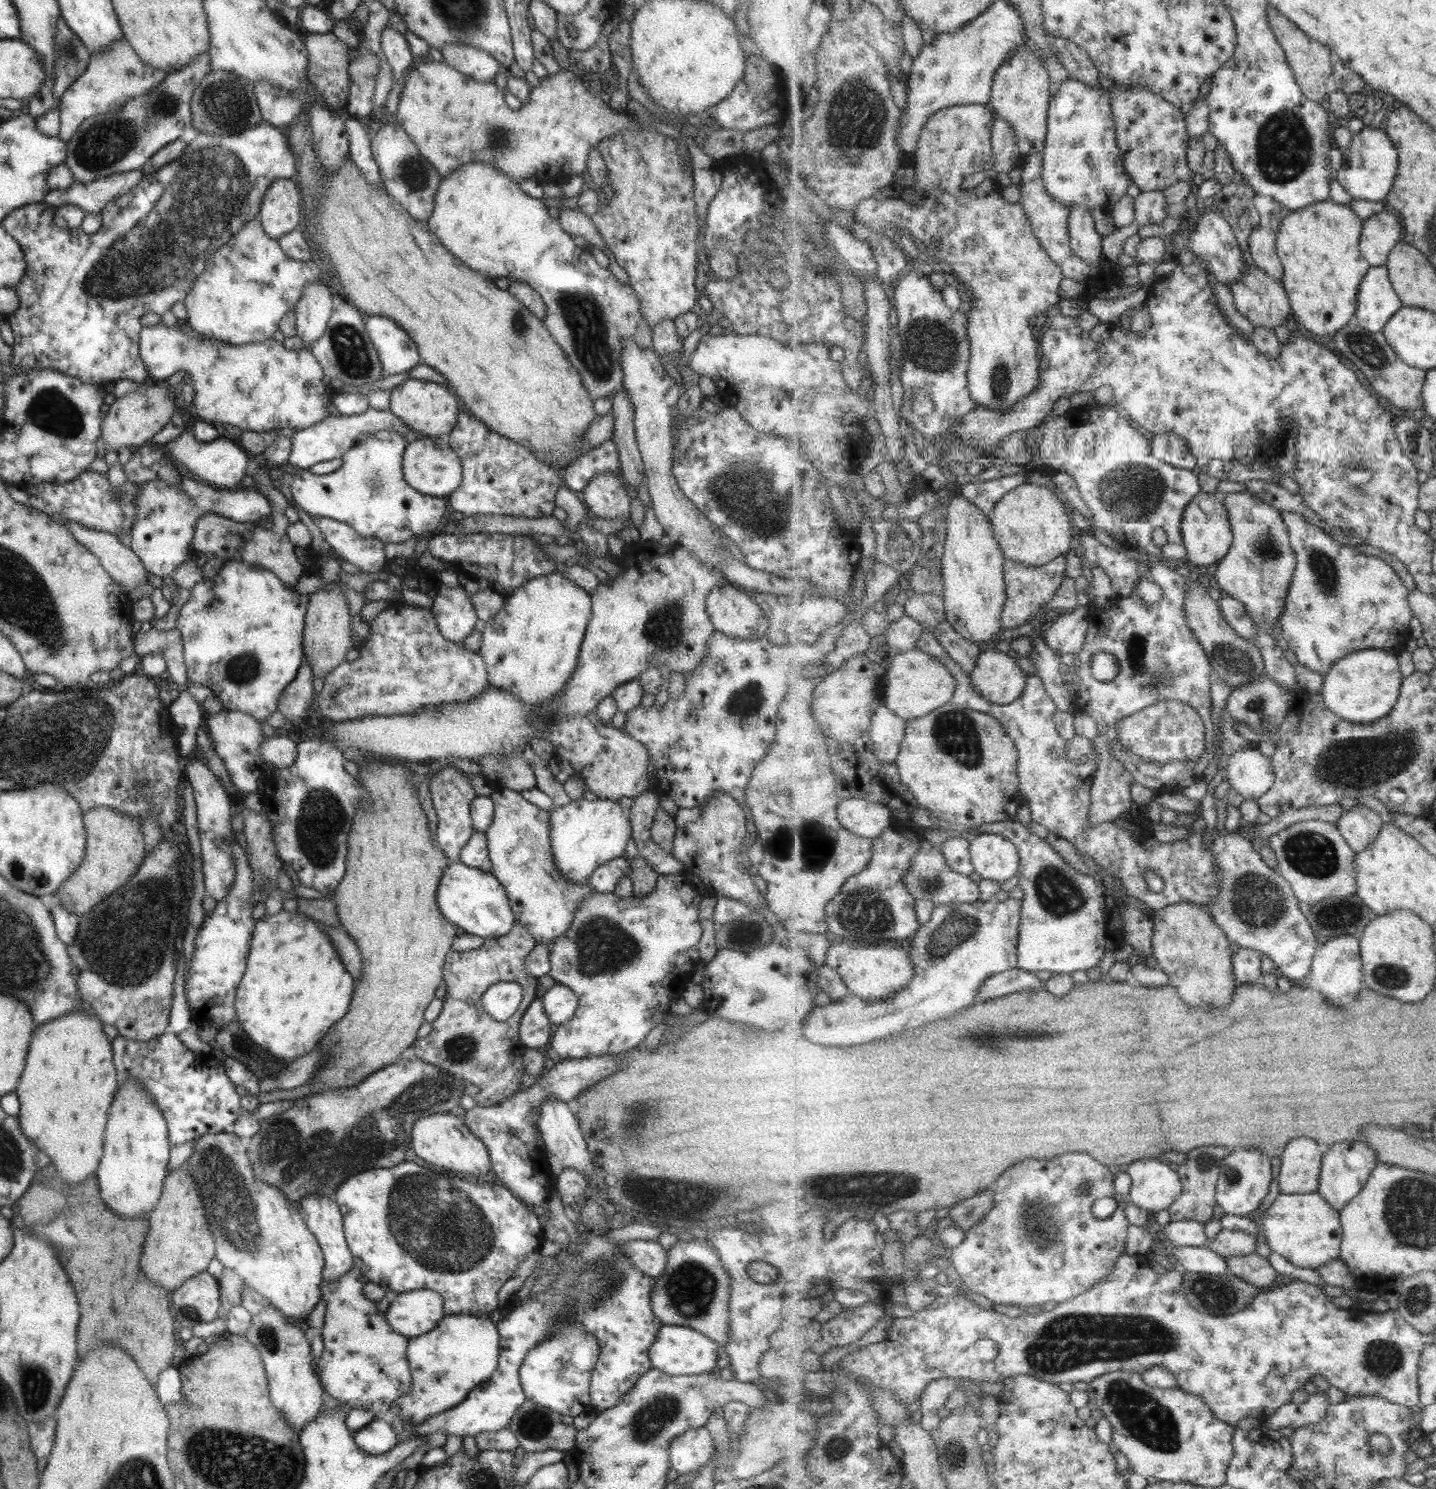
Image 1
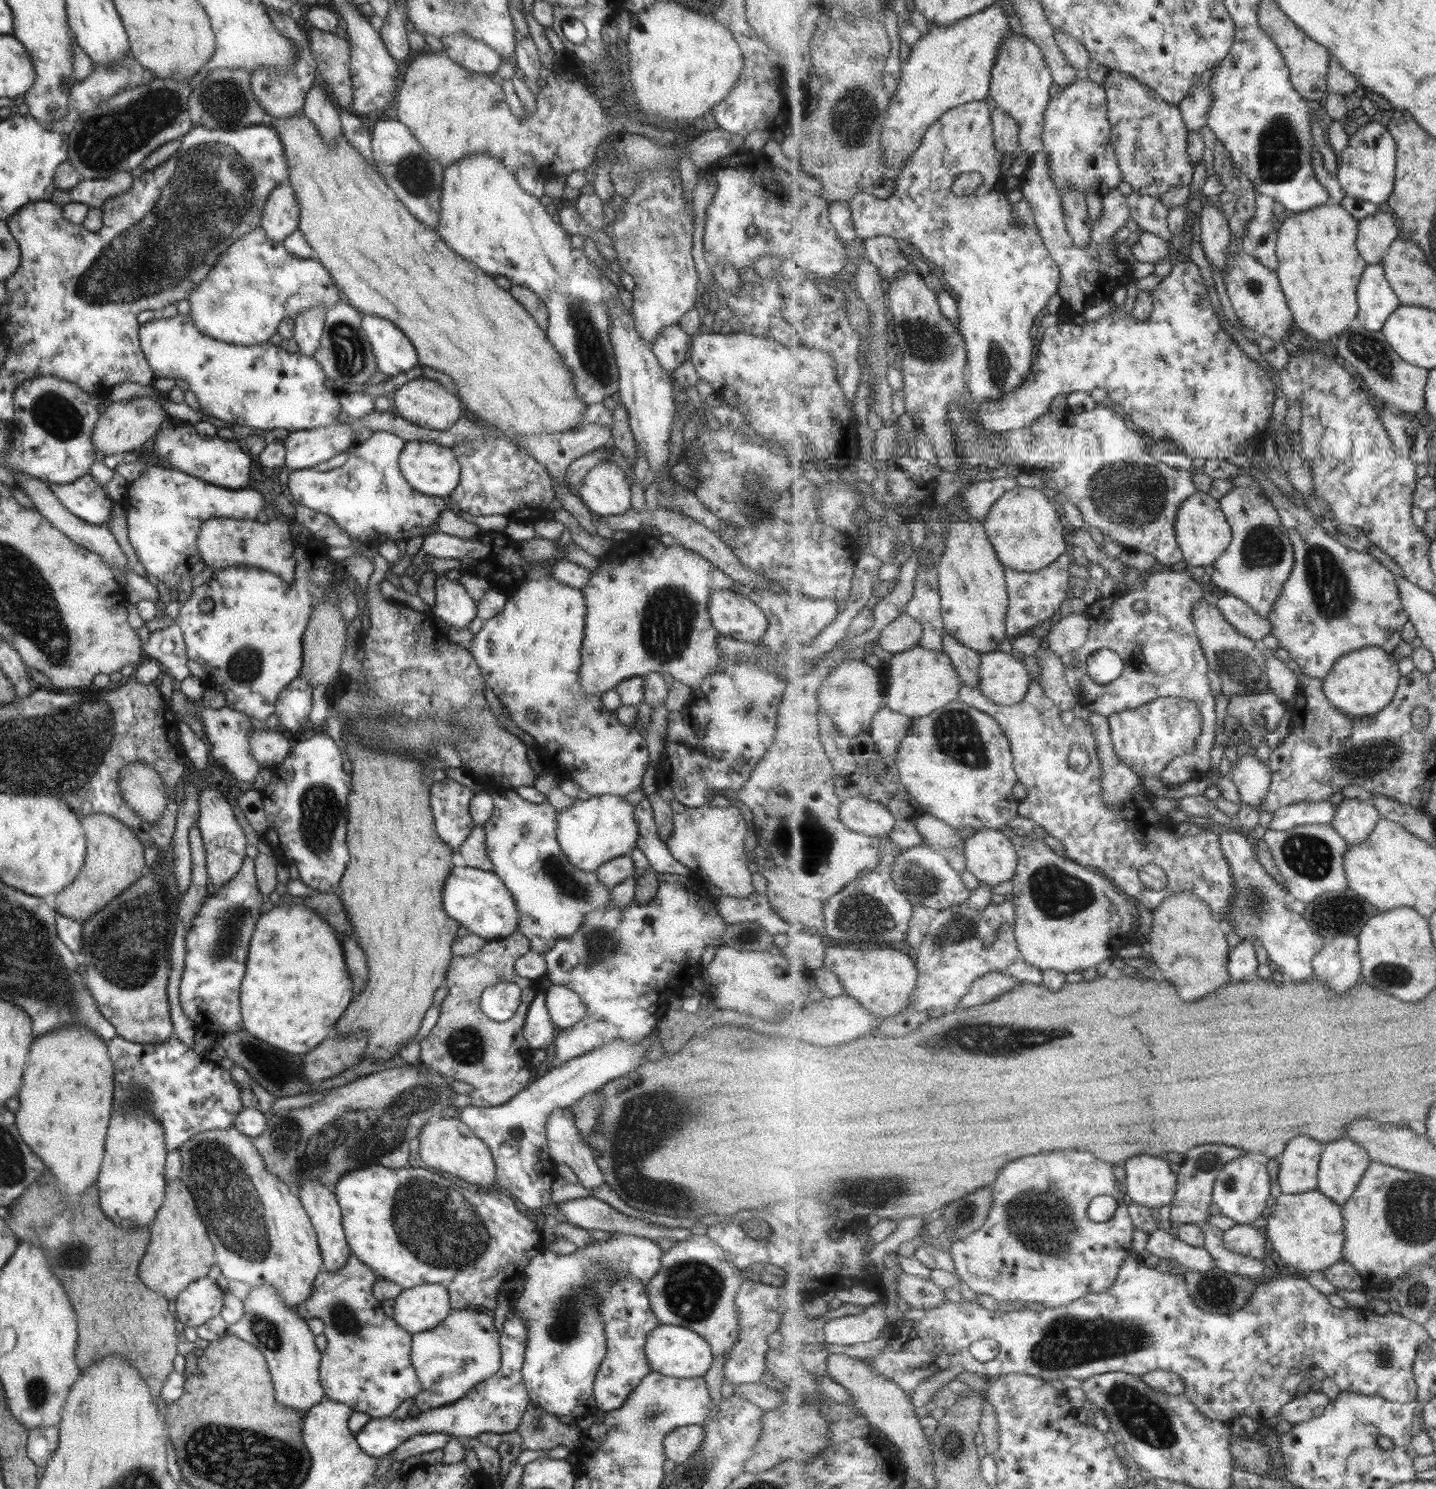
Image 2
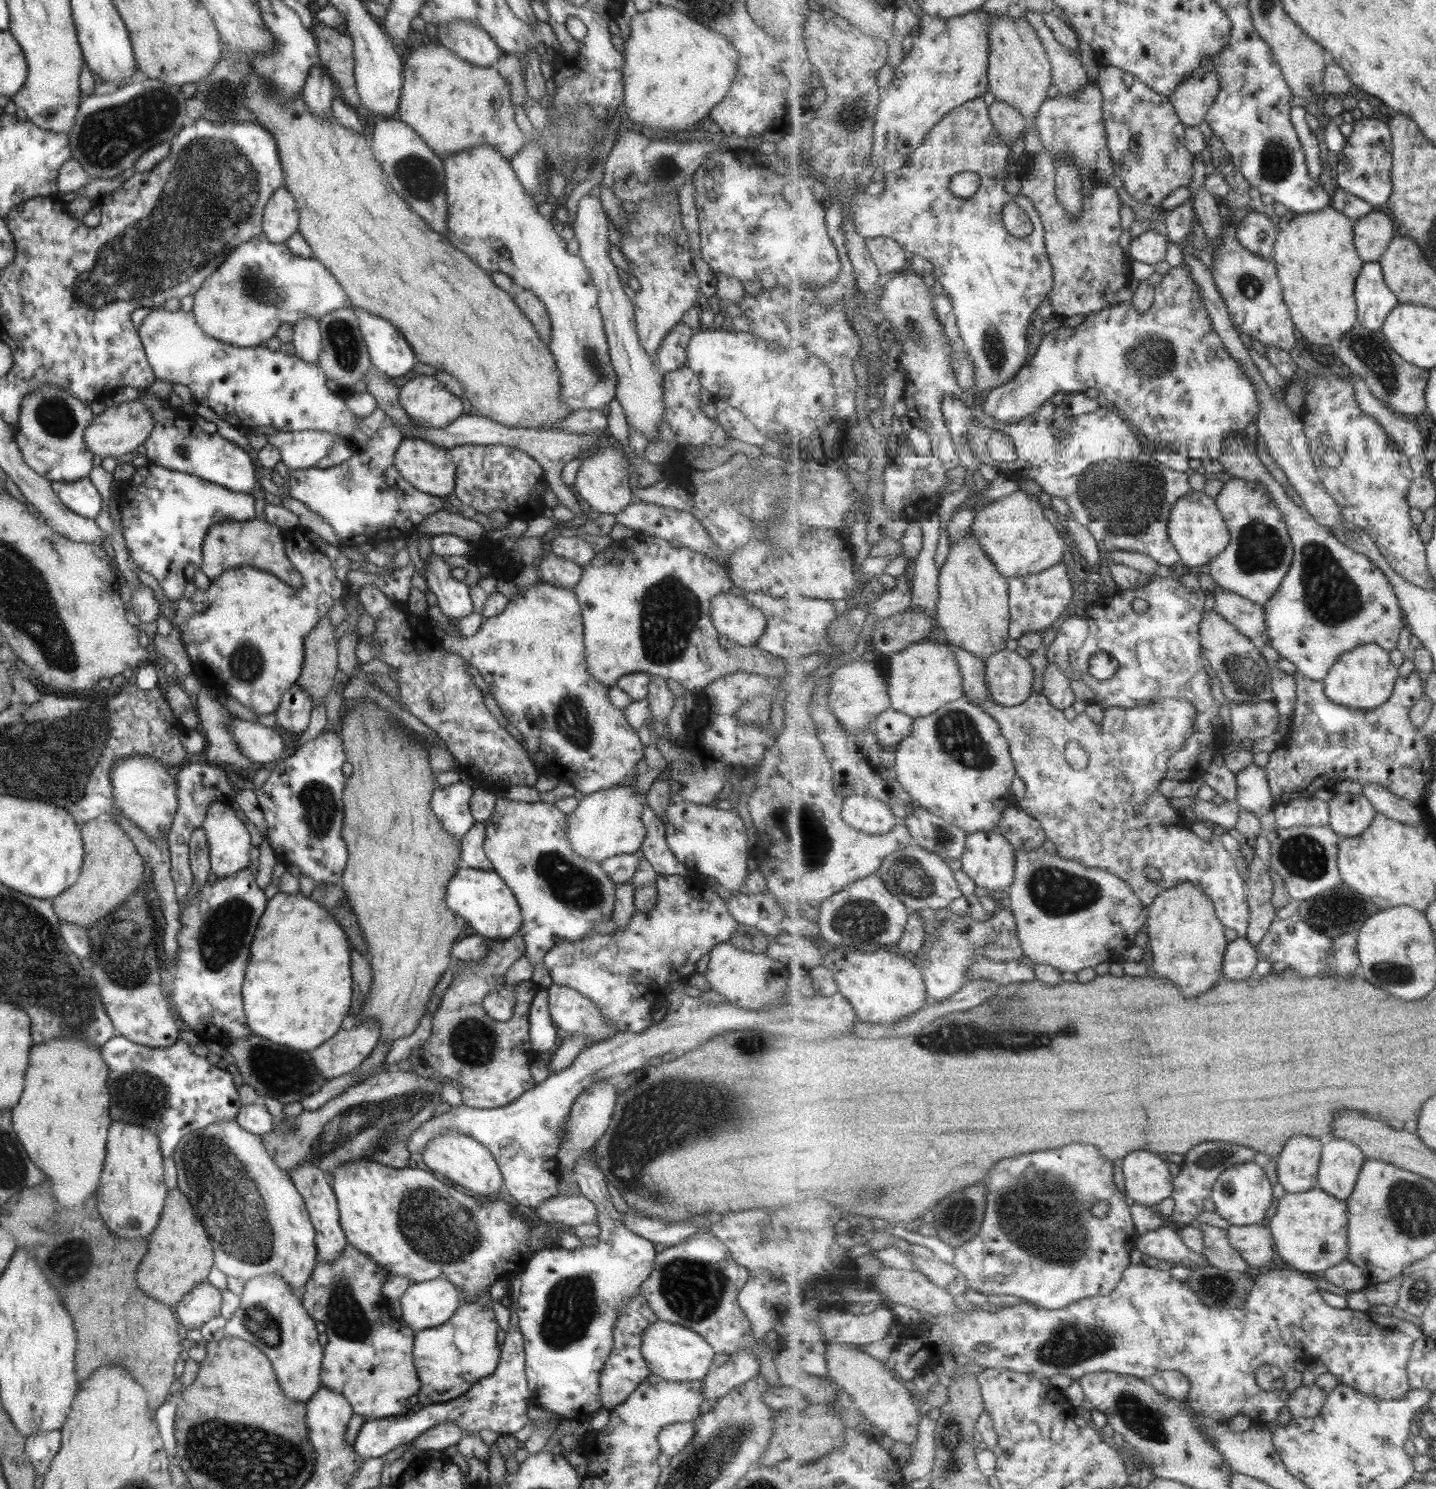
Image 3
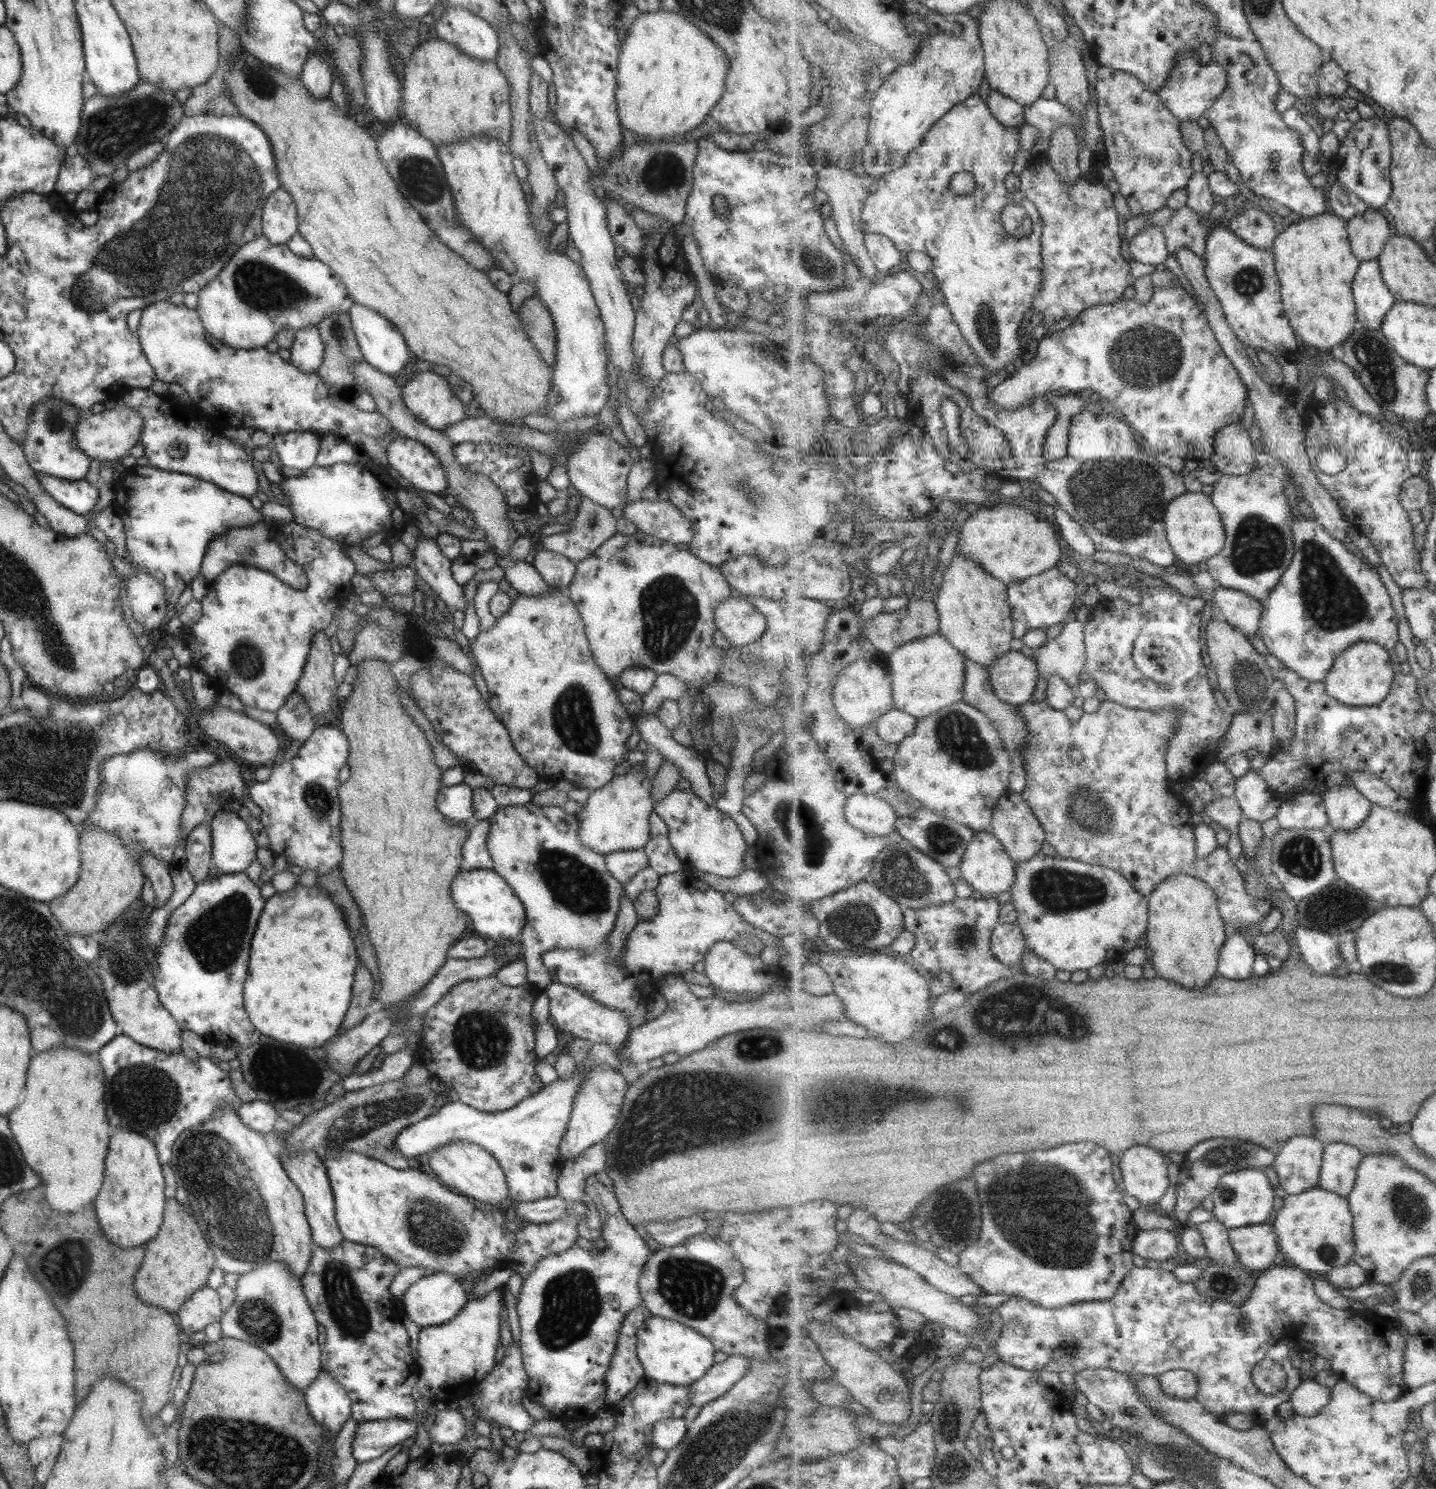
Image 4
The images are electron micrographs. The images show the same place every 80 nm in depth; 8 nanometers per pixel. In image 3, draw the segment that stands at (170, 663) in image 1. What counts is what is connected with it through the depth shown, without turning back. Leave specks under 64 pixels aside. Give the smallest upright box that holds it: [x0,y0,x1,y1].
[153,629,193,676]

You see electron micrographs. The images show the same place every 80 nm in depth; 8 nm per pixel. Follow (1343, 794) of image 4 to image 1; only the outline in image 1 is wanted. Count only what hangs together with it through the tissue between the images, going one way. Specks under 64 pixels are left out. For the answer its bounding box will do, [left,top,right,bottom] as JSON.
[1336,804,1384,853]

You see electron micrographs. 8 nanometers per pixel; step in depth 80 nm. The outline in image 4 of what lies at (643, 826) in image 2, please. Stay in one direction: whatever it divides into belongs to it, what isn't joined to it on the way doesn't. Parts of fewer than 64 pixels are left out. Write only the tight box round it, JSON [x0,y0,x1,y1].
[642,812,684,875]

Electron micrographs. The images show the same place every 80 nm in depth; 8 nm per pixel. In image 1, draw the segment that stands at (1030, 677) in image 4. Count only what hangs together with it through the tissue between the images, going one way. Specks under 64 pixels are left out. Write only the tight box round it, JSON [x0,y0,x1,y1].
[971,649,1028,705]

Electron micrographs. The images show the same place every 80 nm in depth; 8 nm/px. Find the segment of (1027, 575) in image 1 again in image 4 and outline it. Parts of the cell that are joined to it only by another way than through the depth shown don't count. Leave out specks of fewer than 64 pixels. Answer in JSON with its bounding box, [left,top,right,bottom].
[1008,567,1081,640]

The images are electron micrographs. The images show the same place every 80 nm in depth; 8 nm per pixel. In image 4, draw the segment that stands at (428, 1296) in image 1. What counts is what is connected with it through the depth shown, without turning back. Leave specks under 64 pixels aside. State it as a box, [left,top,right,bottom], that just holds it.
[400,1272,468,1328]

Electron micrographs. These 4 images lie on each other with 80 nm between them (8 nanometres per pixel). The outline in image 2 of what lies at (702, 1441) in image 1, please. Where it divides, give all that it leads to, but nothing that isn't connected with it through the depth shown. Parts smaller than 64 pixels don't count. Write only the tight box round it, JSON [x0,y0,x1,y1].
[663,1424,702,1464]

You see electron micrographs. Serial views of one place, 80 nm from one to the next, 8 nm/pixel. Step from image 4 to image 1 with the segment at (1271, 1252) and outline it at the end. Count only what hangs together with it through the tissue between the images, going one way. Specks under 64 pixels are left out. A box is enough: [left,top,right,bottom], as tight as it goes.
[1205,1229,1257,1257]

